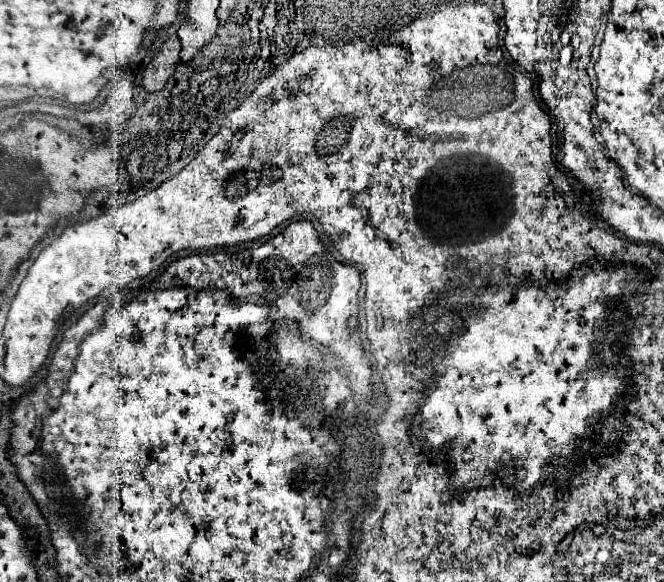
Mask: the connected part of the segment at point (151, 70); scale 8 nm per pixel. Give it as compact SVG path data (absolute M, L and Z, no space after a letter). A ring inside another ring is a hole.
M167 40L161 48L161 52L153 58L153 62L145 68L143 74L143 88L147 92L159 92L167 80L171 78L171 74L175 72L175 66L179 62L179 52L181 52L181 44L179 40Z

